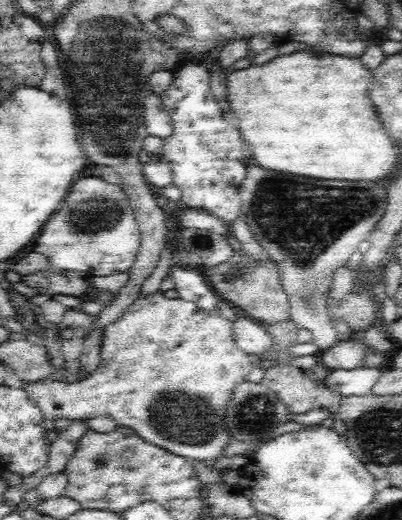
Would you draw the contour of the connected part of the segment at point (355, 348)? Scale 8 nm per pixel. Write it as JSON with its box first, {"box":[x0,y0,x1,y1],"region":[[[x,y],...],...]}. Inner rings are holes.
{"box":[318,337,369,372],"region":[[[352,337],[344,342],[339,342],[333,348],[321,352],[318,364],[326,366],[329,372],[335,370],[354,370],[360,368],[364,358],[369,352],[362,339]]]}

